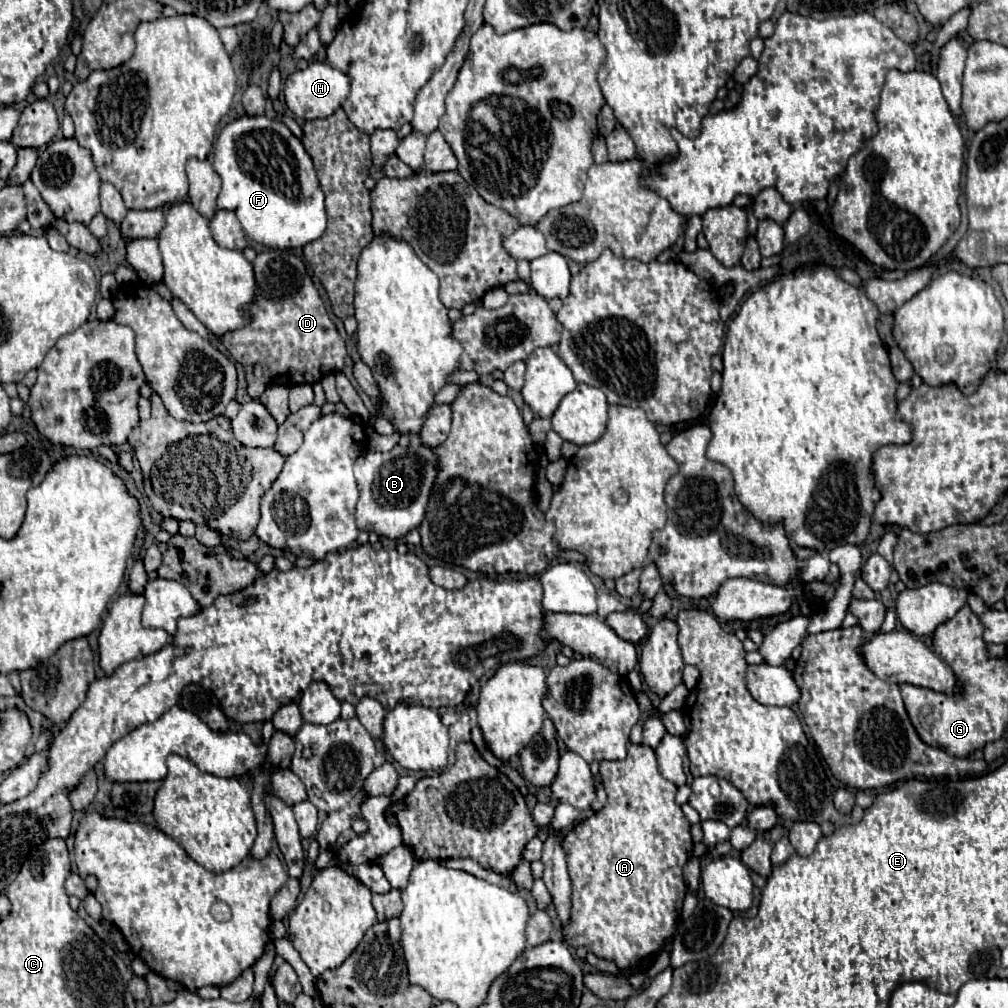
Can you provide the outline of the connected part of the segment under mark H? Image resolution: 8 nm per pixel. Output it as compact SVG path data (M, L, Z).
M312 62L306 70L296 70L288 76L284 84L284 100L288 110L292 110L302 120L316 120L316 118L328 118L336 108L342 106L350 92L350 78L328 66L326 62Z

